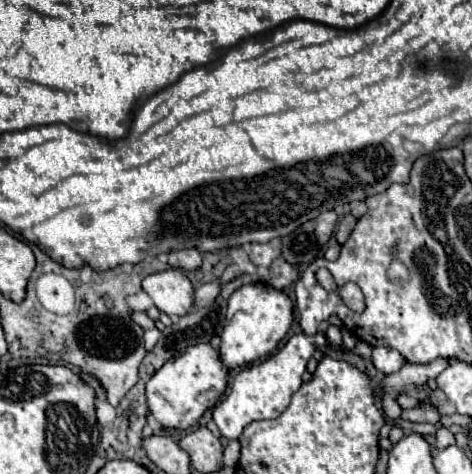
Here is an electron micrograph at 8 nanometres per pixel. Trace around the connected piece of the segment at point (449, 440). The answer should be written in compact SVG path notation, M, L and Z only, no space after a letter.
M439 427L435 431L435 439L437 439L437 443L435 443L437 449L445 449L445 447L449 447L449 445L455 443L455 437L453 437L453 433L447 427Z

